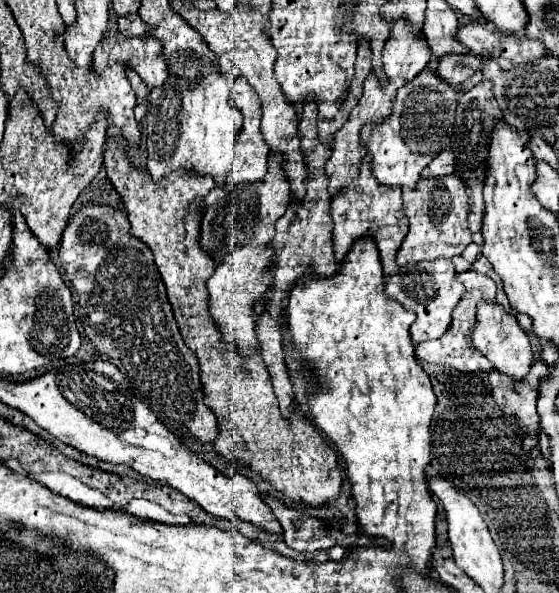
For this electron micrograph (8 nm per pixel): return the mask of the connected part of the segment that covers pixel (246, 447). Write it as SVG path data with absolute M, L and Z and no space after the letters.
M108 139L104 169L124 201L132 225L130 233L144 241L154 253L184 343L198 357L206 405L214 411L220 429L215 450L229 461L244 461L254 473L268 481L284 501L300 501L304 507L314 509L334 501L342 489L342 469L336 461L336 451L322 433L304 419L298 407L294 407L290 421L282 419L270 373L260 353L248 359L240 357L230 343L220 341L220 331L208 315L206 281L212 277L216 265L200 249L198 229L202 197L214 187L214 181L188 171L176 171L168 179L154 183L144 169L132 167L120 139Z

